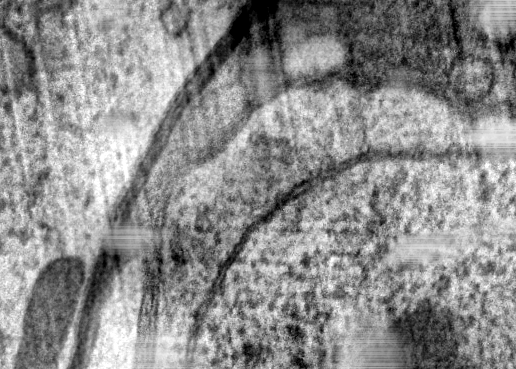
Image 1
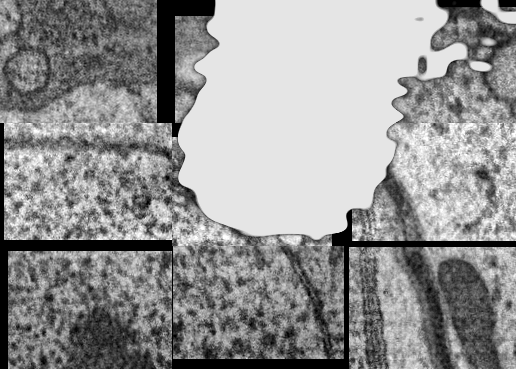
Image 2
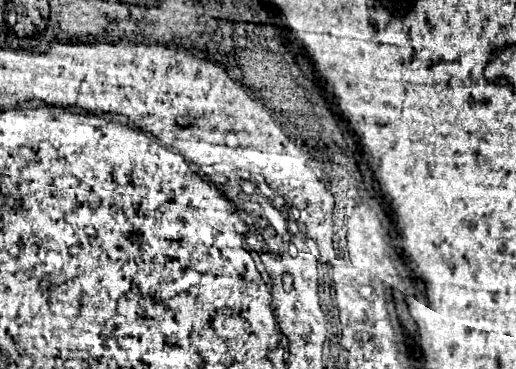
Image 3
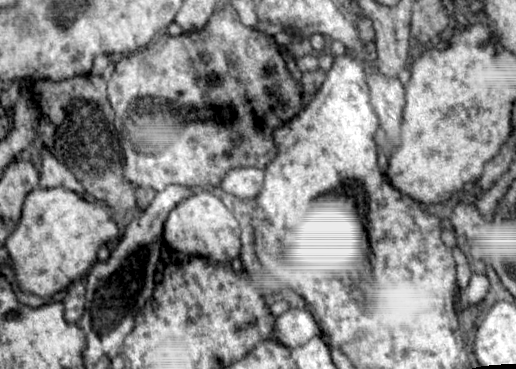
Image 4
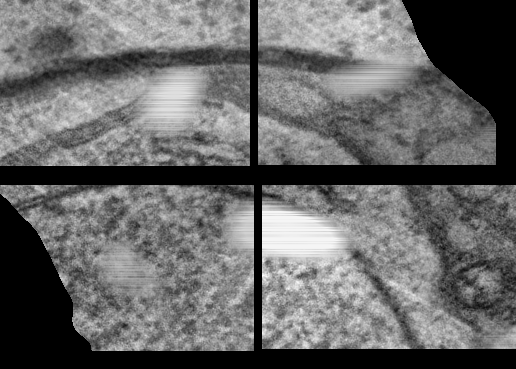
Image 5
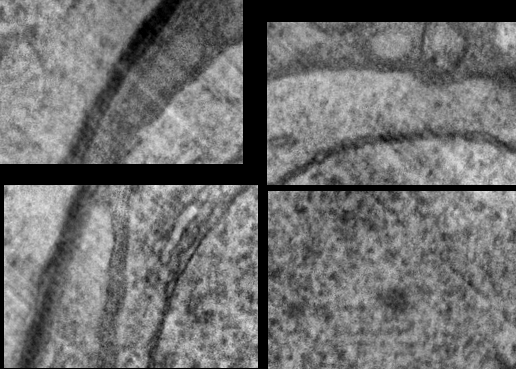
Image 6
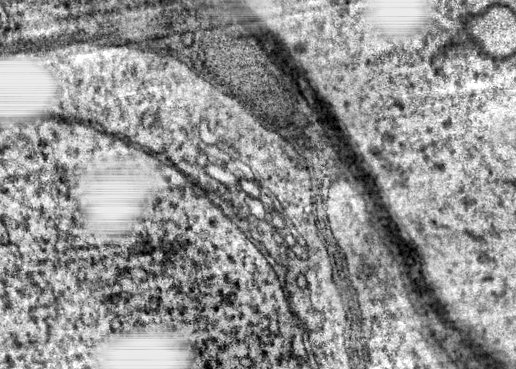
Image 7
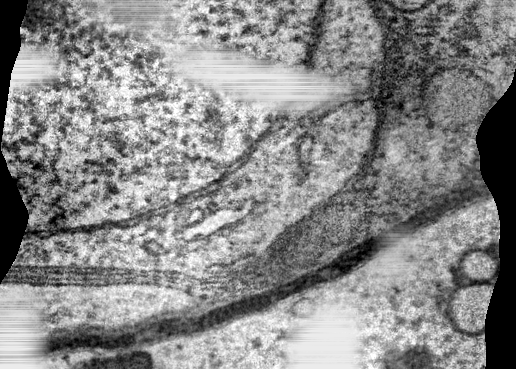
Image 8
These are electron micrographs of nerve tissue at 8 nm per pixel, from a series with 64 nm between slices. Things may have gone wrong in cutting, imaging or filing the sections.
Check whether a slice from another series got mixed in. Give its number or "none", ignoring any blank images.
4

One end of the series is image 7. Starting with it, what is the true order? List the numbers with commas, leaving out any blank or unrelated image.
7, 3, 6, 5, 8, 2, 1

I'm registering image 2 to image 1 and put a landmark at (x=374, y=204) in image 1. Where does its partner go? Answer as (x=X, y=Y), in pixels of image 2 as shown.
(x=145, y=197)

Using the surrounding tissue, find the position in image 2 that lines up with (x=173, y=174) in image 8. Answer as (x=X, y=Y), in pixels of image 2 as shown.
(x=260, y=258)

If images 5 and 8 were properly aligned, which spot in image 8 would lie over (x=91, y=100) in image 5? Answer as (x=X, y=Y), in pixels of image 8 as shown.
(x=136, y=305)

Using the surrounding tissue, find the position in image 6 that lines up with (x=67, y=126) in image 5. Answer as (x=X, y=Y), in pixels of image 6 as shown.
(x=102, y=303)

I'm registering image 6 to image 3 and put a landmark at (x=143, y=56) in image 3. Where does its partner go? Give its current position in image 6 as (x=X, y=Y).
(x=327, y=79)

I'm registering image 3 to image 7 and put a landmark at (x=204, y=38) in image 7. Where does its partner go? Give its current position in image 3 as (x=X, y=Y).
(x=242, y=47)

